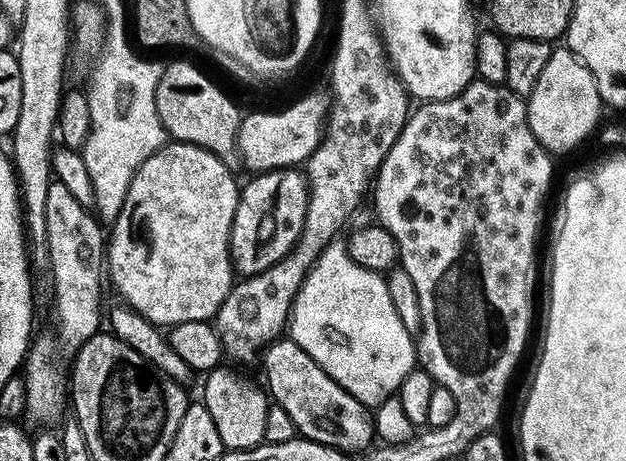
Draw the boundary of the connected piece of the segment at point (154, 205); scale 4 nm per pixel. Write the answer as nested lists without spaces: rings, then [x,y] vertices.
[[[177,141],[167,142],[132,177],[128,185],[128,193],[120,213],[112,220],[111,229],[108,231],[108,246],[104,255],[108,260],[108,279],[114,282],[114,287],[123,295],[125,306],[131,307],[136,313],[140,313],[150,323],[162,329],[169,329],[176,323],[184,321],[210,321],[217,316],[220,305],[224,297],[228,297],[231,287],[236,282],[236,272],[230,263],[230,230],[232,229],[232,217],[236,213],[238,204],[238,192],[240,190],[239,180],[234,180],[235,172],[231,168],[225,167],[218,158],[203,147],[197,147],[191,143],[180,143]]]

